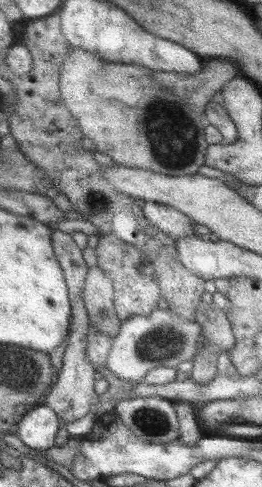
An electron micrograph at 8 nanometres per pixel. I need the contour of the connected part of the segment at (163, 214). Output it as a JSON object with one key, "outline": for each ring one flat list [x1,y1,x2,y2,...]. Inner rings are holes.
{"outline":[[144,201,141,209,145,219,152,226,174,240,188,235,195,235,192,224,196,224,196,222,193,222,192,219,171,206,159,202]]}

